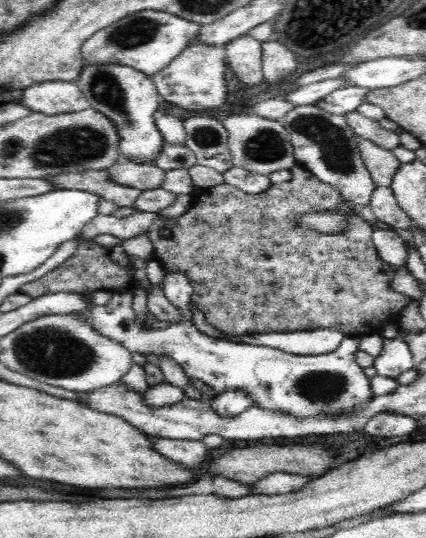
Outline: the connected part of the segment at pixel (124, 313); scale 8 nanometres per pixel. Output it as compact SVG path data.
M170 271L167 272L167 274L164 276L164 279L162 281L163 284L163 292L165 297L179 310L182 314L182 319L175 324L170 324L169 327L164 327L164 329L153 329L145 327L143 323L136 324L136 315L134 314L134 310L132 310L132 299L134 299L134 290L135 285L128 286L127 288L121 289L120 291L112 292L111 300L107 305L100 305L92 307L92 309L88 309L88 311L80 311L80 313L74 313L74 314L80 314L80 316L84 316L100 334L112 339L112 341L116 341L128 348L130 350L130 353L142 353L148 355L149 353L154 353L158 357L171 357L176 361L178 364L180 364L186 374L186 377L188 377L188 389L186 389L186 396L190 399L201 399L203 398L202 394L196 387L194 387L194 379L196 381L202 381L202 383L205 383L206 385L209 385L215 393L218 393L219 395L224 395L228 391L246 391L252 398L252 402L254 402L254 405L256 407L260 407L262 409L268 409L268 410L274 410L274 411L282 411L290 414L294 414L294 416L302 416L302 417L310 417L315 416L318 414L334 414L334 416L339 416L340 414L349 414L354 408L357 408L362 402L367 402L370 398L374 397L372 394L372 387L369 382L369 377L364 373L364 368L362 368L357 362L356 362L356 356L354 356L354 353L357 351L359 347L359 340L360 336L343 336L342 343L340 343L340 347L336 349L336 351L332 351L332 353L322 353L322 355L294 355L293 353L288 353L285 351L282 351L281 349L272 349L272 347L266 347L264 345L250 345L246 343L240 343L240 342L231 342L230 340L224 340L220 338L213 338L212 336L208 336L207 334L200 332L196 326L194 326L194 323L192 322L192 311L190 310L190 303L191 303L191 293L193 291L193 284L191 281L187 278L187 275L185 274L185 271Z

